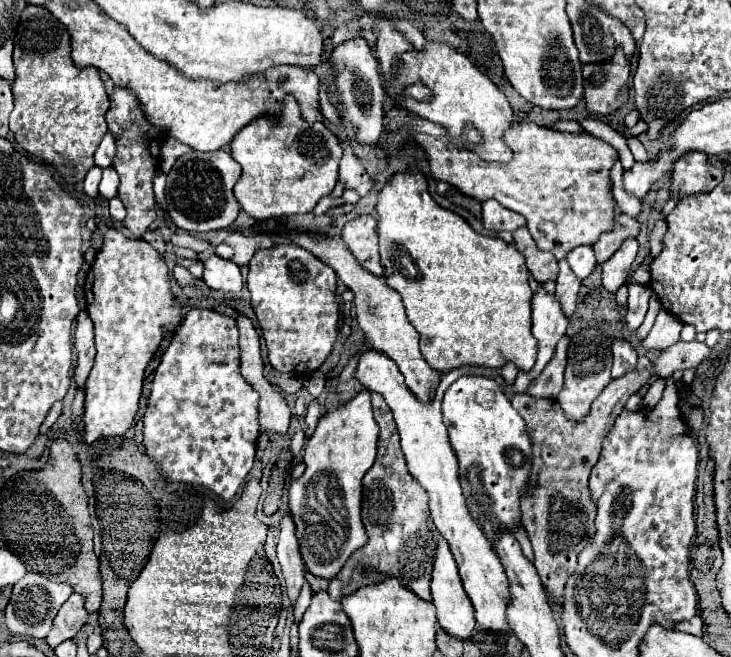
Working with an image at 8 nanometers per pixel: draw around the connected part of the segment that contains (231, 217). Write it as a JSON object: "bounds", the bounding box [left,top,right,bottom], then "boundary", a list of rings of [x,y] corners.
{"bounds":[165,149,241,233],"boundary":[[[223,149],[211,153],[191,151],[179,157],[167,175],[167,189],[165,189],[171,221],[177,227],[195,233],[207,233],[213,229],[229,227],[241,211],[233,195],[233,187],[235,181],[239,181],[239,173],[241,173],[239,163]]]}

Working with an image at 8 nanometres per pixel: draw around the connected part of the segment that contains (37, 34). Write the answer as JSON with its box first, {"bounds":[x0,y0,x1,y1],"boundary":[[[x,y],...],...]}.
{"bounds":[9,5,109,183],"boundary":[[[27,5],[21,15],[21,25],[15,35],[15,53],[13,63],[17,71],[17,79],[13,83],[15,109],[11,111],[9,127],[15,135],[15,141],[35,159],[45,161],[57,173],[63,175],[67,183],[79,183],[85,179],[87,171],[95,165],[93,155],[107,133],[105,113],[109,109],[109,97],[99,77],[96,67],[77,67],[71,59],[71,37],[67,29],[45,9]]]}

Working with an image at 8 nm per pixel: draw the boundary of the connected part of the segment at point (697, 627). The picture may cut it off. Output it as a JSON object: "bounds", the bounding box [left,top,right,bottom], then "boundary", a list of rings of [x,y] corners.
{"bounds":[673,615,703,637],"boundary":[[[699,615],[685,619],[685,621],[677,621],[677,625],[673,625],[673,629],[683,631],[683,633],[691,633],[691,635],[697,635],[697,637],[701,637],[701,627],[703,627],[703,621],[701,621]]]}

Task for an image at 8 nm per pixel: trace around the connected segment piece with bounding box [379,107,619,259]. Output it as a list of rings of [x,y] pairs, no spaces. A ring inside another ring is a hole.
[[[397,107],[383,111],[383,127],[379,145],[385,157],[397,155],[413,137],[427,155],[433,179],[445,181],[477,201],[495,199],[503,207],[523,215],[537,247],[551,251],[557,259],[565,259],[567,253],[579,245],[593,245],[601,233],[615,225],[617,201],[611,193],[611,169],[619,159],[619,151],[599,137],[589,133],[559,133],[533,123],[515,121],[503,135],[513,151],[513,159],[509,163],[493,163],[467,149],[481,141],[471,125],[467,125],[463,145],[451,145],[441,125],[413,113],[403,113]]]

